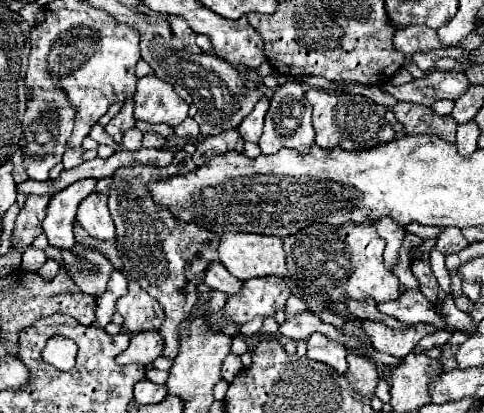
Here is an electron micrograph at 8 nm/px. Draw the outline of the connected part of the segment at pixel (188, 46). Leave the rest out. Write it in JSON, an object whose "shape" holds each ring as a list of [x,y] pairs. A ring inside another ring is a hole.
{"shape":[[[169,16],[169,20],[171,20],[173,34],[183,42],[185,50],[189,50],[191,54],[201,54],[203,50],[195,44],[195,32],[187,26],[187,22],[183,18],[179,18],[179,16]]]}

